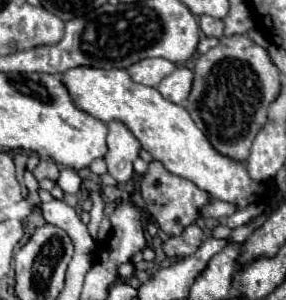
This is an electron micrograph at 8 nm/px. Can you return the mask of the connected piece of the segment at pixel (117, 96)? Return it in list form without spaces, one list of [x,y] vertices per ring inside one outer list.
[[[72,67],[62,73],[62,83],[78,109],[104,123],[124,123],[142,143],[142,147],[152,155],[152,159],[162,161],[170,173],[190,179],[200,189],[208,191],[214,199],[246,207],[248,203],[260,201],[266,195],[266,185],[252,181],[246,173],[244,163],[232,161],[212,149],[208,139],[194,125],[190,113],[182,105],[164,99],[154,87],[134,83],[126,69]]]

